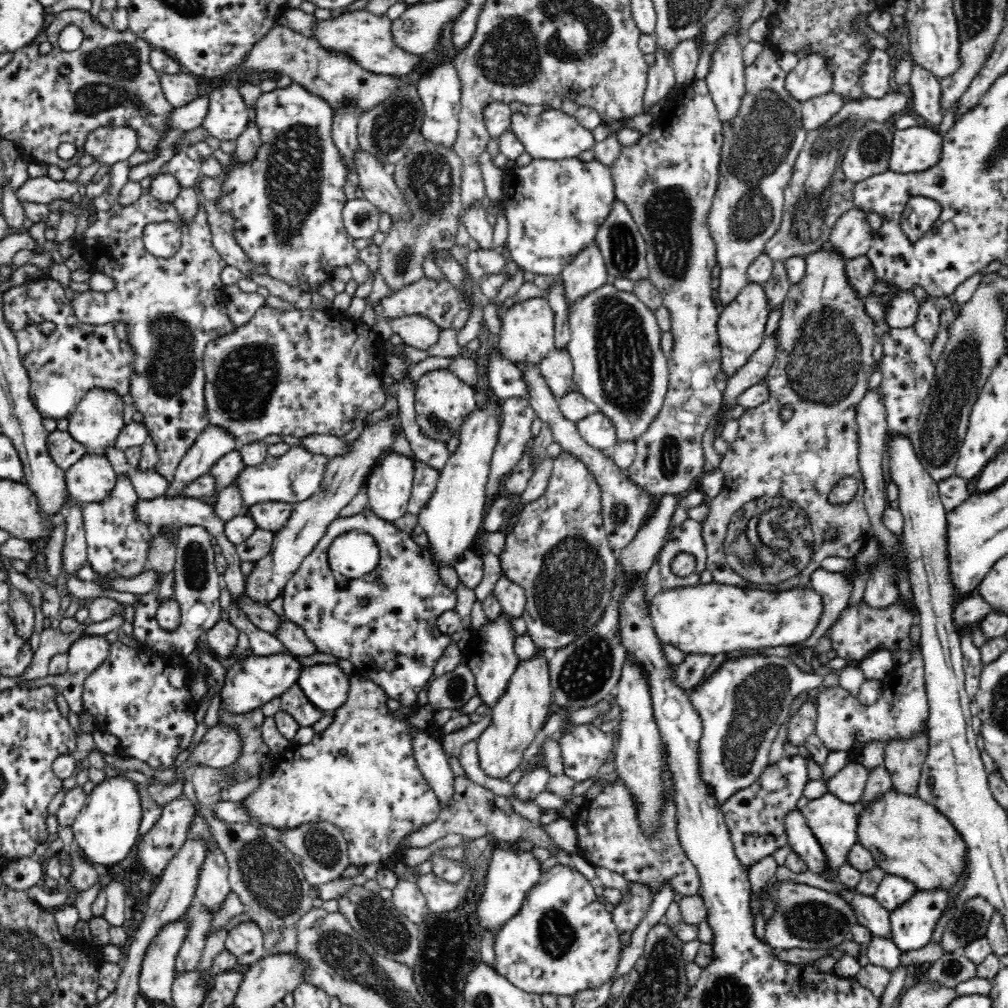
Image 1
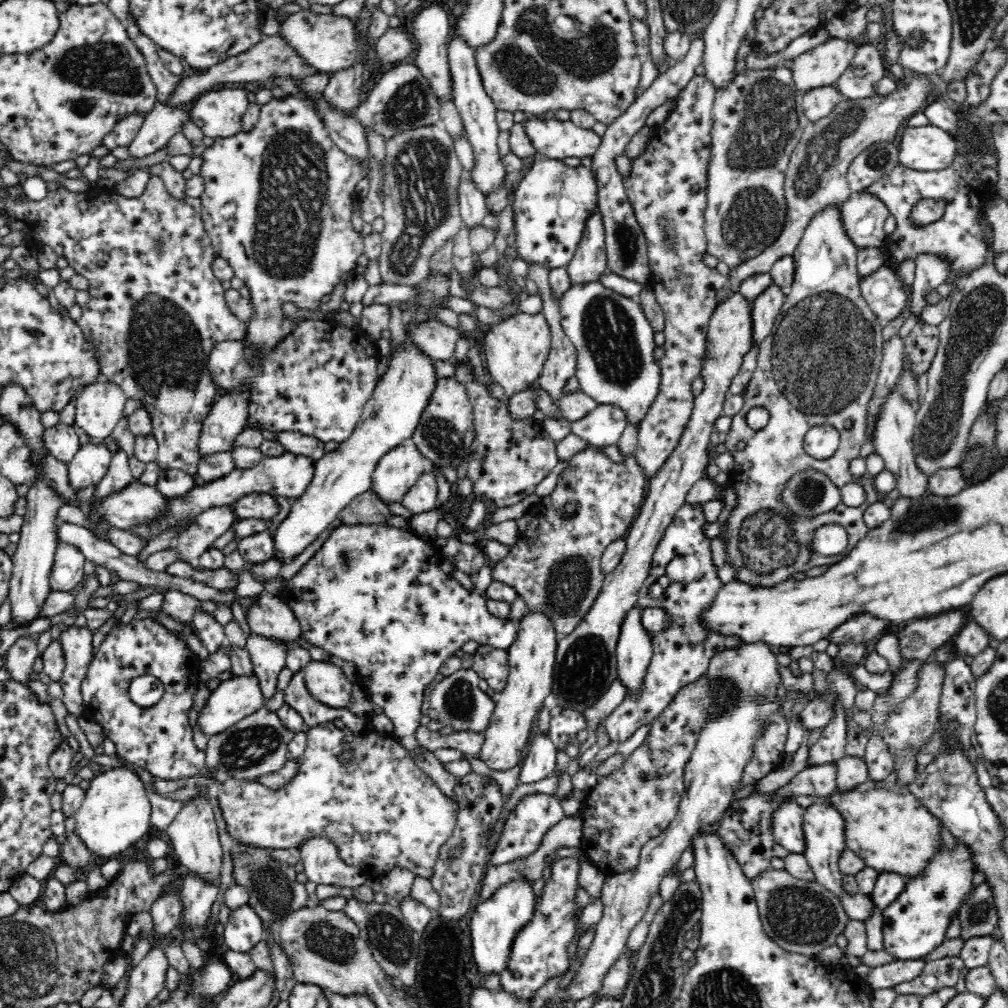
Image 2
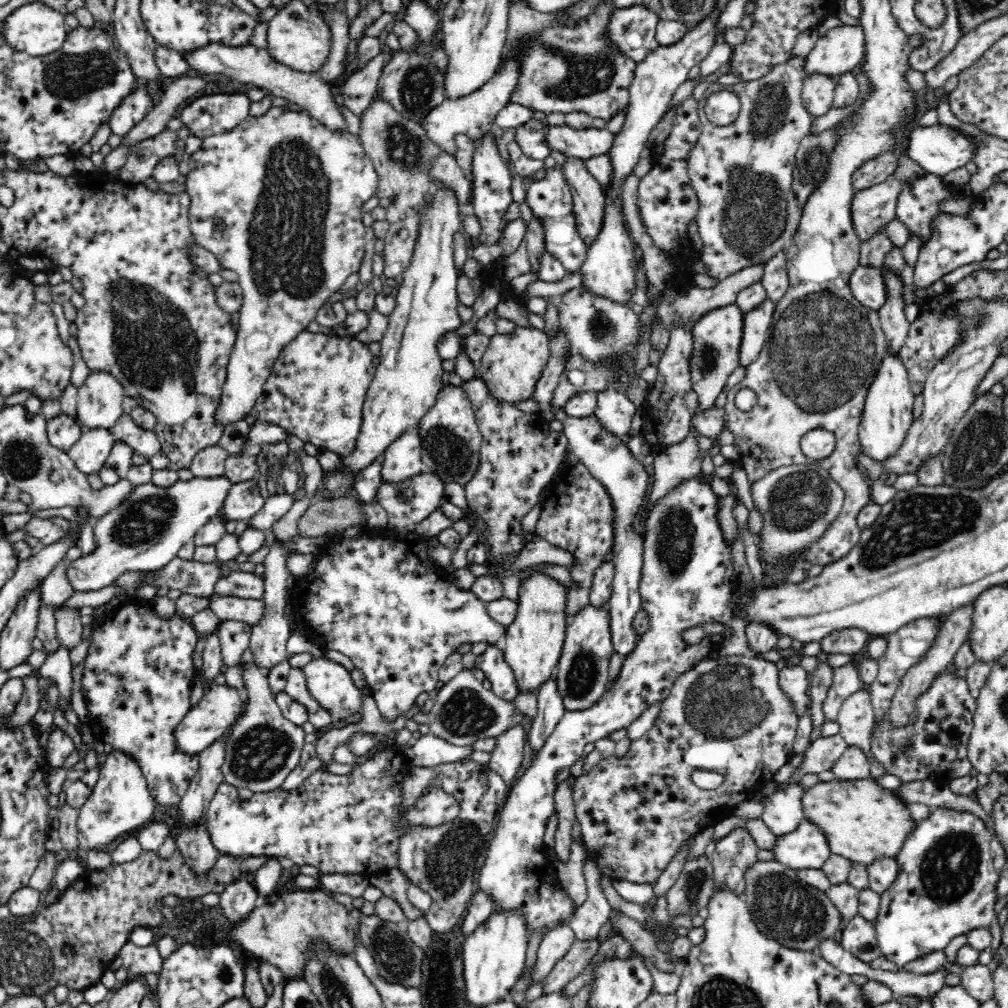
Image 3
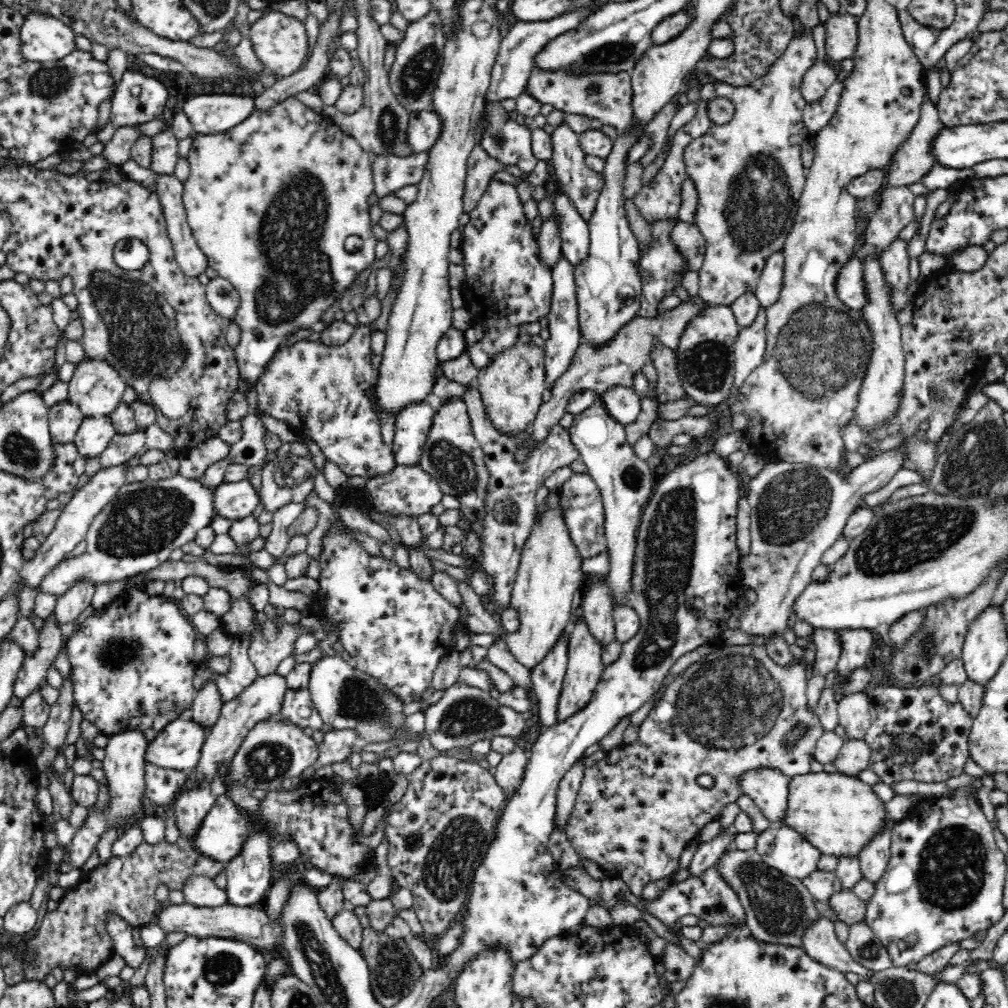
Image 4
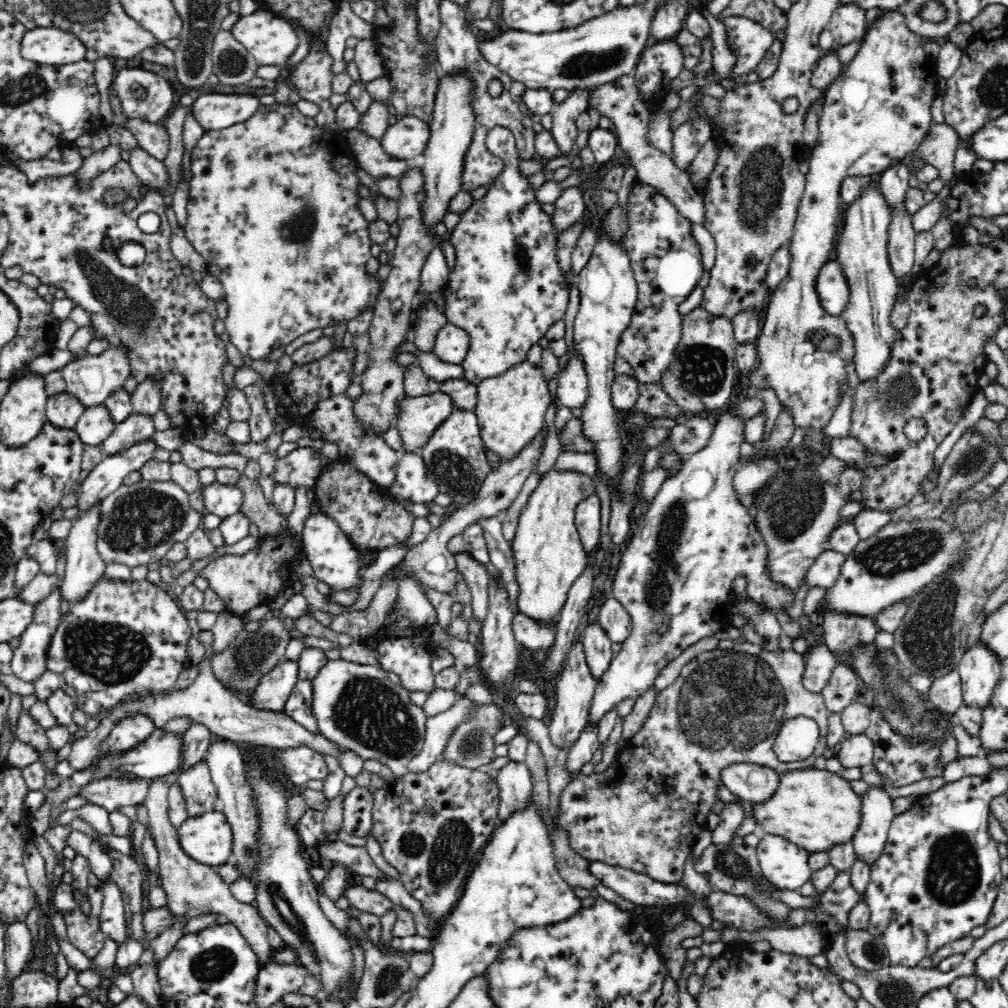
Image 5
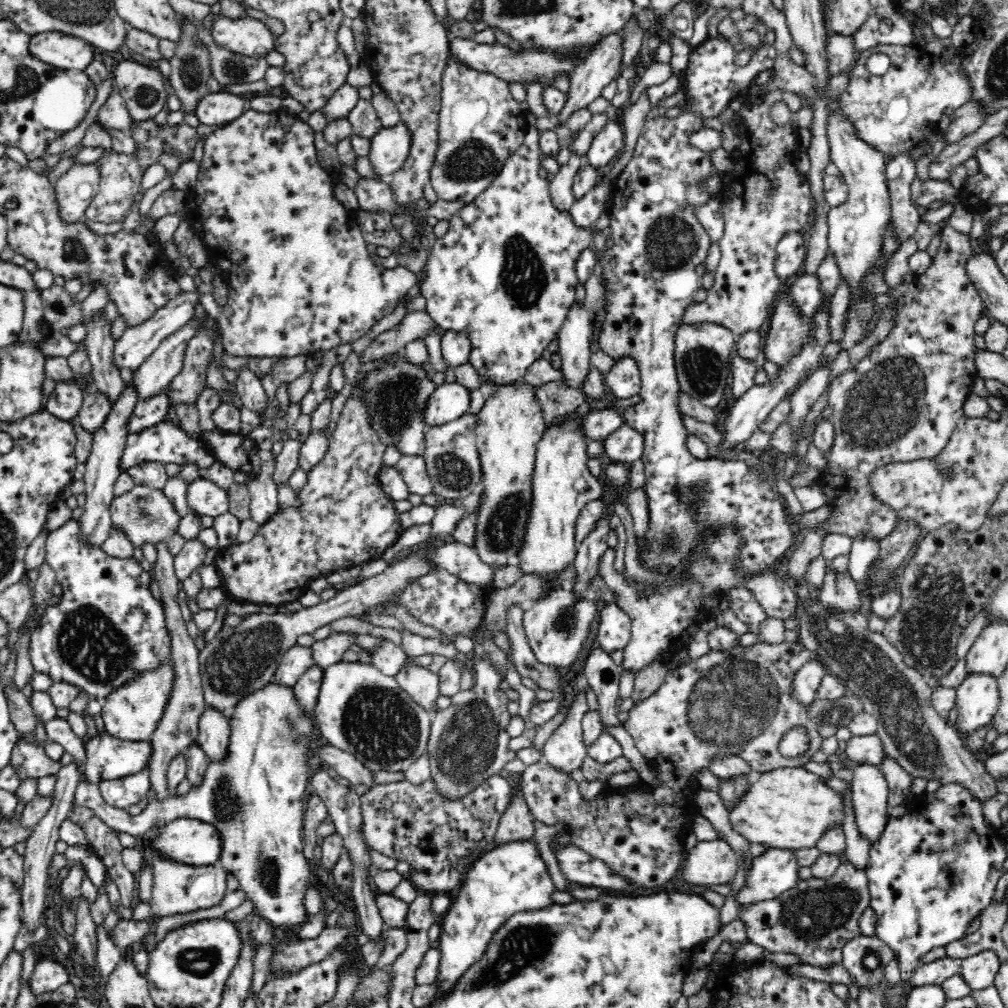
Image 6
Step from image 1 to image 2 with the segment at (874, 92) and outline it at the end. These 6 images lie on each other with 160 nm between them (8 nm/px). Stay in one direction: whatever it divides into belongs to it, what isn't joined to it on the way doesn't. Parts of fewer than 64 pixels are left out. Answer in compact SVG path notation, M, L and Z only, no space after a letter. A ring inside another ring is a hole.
M872 44L862 46L835 84L842 101L873 96L876 82L889 76L884 62L883 56Z

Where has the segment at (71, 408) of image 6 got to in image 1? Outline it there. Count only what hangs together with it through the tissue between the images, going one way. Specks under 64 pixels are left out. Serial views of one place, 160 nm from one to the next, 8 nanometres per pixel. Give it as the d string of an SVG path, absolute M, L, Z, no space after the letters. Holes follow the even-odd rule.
M56 429L49 433L47 445L50 456L54 462L65 471L78 462L87 451L86 447L77 442L75 438L66 430Z

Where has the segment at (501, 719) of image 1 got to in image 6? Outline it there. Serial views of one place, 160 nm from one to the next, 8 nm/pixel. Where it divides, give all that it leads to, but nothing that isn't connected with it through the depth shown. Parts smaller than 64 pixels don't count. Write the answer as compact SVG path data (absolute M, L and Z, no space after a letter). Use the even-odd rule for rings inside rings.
M576 411L566 413L562 419L556 423L552 422L546 426L542 438L536 444L535 469L533 472L533 501L532 510L528 521L528 532L526 532L526 544L518 553L520 558L520 568L524 573L545 577L554 577L557 573L564 571L571 563L574 563L577 556L577 546L575 542L576 520L581 510L593 500L600 498L603 485L590 473L586 463L589 460L587 444L589 439L583 430L583 420L586 414L578 415ZM519 783L513 787L515 797L497 826L492 847L515 843L516 841L532 841L534 836L534 819L524 800L522 785Z

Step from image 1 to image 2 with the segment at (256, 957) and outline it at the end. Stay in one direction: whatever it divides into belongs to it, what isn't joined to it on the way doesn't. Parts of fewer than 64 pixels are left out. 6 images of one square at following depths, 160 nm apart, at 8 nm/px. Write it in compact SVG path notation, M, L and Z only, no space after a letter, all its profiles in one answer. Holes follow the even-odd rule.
M242 904L231 910L223 935L228 950L248 953L263 939L262 932L262 919L258 913L250 905Z

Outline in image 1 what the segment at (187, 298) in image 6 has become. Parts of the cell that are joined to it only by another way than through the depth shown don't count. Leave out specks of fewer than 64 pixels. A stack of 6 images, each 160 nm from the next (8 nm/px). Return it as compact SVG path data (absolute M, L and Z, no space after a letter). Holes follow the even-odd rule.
M92 388L76 404L74 412L70 414L68 432L82 443L89 451L102 451L106 446L115 446L116 439L124 424L124 405L129 399L120 396L109 388Z

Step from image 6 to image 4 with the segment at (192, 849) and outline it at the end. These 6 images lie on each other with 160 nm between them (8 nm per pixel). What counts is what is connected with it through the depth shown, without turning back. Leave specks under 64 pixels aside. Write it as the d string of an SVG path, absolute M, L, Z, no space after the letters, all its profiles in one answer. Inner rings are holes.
M228 795L219 796L215 806L208 812L208 815L202 820L202 824L192 836L192 845L196 851L202 855L216 861L227 864L231 858L238 856L242 842L246 840L248 832L252 830L252 822L249 818L243 816L243 812L228 799Z

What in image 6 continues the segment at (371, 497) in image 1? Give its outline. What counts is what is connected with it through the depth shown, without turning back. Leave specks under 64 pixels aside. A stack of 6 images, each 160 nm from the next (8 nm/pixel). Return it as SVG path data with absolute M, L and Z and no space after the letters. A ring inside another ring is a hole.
M456 381L442 383L430 395L425 410L425 423L428 426L446 424L456 420L470 410L471 391Z

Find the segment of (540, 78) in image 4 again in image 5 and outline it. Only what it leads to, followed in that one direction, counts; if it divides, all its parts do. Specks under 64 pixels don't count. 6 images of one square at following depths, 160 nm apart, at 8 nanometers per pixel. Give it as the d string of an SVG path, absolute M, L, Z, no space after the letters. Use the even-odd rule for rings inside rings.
M634 75L620 76L614 83L607 83L594 89L590 106L597 108L602 116L612 120L612 130L618 137L619 148L631 159L631 166L636 170L641 182L656 187L677 211L693 224L703 225L706 216L704 195L701 195L691 184L688 173L674 164L670 157L652 147L647 140L650 108L639 100Z

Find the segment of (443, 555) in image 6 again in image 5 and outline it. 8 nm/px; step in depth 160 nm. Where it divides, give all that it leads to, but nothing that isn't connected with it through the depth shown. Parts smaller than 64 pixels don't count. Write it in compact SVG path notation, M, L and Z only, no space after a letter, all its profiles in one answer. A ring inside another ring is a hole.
M467 551L455 555L459 579L466 582L472 595L472 609L474 620L481 624L488 618L486 616L490 608L490 578L484 565L474 559Z

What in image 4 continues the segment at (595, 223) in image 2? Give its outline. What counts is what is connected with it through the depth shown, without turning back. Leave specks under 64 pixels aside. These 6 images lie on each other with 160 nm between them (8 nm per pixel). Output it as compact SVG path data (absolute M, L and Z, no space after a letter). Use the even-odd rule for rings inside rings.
M566 120L554 128L550 135L553 141L553 155L549 162L550 171L554 174L560 190L569 198L571 204L578 209L578 212L588 220L596 207L598 198L606 186L603 172L595 172L586 166L584 162L585 152L580 144L580 136L570 129Z

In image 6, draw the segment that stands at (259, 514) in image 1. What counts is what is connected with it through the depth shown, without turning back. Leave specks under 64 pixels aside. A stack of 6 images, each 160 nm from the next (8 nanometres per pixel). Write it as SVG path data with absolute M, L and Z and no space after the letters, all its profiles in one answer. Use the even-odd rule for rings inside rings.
M198 478L187 485L186 504L196 516L220 516L228 513L228 495L208 478Z

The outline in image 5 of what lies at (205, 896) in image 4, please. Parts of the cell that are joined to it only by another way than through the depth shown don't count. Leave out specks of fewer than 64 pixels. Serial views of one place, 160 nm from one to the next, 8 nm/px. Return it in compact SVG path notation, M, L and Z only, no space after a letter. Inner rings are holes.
M158 776L152 779L143 804L148 809L147 832L152 835L156 851L158 851L158 877L160 878L160 887L166 893L166 904L168 913L172 917L172 926L168 926L164 932L161 932L154 940L150 941L150 946L154 950L153 964L160 962L164 956L168 956L168 952L174 948L174 944L178 942L179 937L184 935L182 929L194 917L200 914L214 912L223 916L223 919L238 927L238 930L244 935L248 941L249 947L254 951L258 966L264 966L270 958L274 950L270 947L268 941L267 922L258 914L256 908L250 903L243 904L236 901L236 898L228 889L227 884L220 875L217 868L196 862L192 857L186 855L178 843L178 833L176 827L171 824L168 815L169 810L169 786L164 776Z

